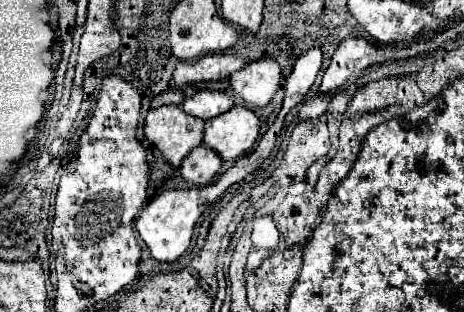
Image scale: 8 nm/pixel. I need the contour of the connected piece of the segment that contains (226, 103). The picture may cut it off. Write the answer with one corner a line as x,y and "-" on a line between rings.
201,89
183,101
183,111
207,121
207,119
213,119
213,117
229,111
233,105
235,105
235,101
227,93

